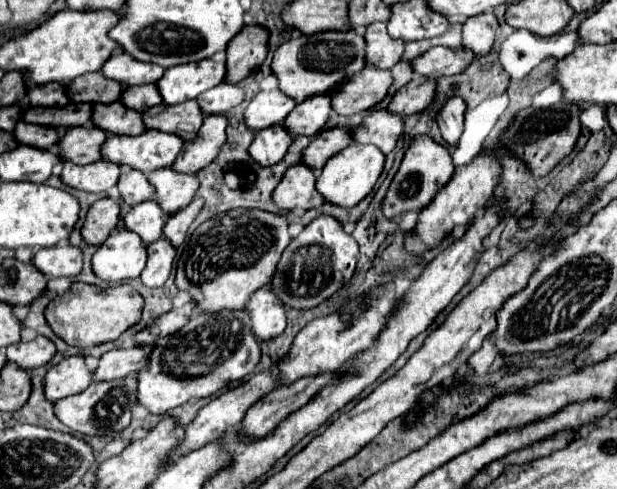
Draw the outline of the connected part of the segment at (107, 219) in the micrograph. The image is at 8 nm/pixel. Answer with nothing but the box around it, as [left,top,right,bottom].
[81,197,121,245]

